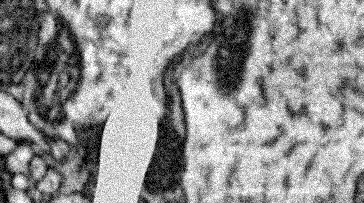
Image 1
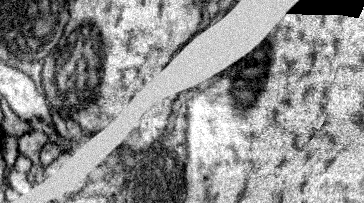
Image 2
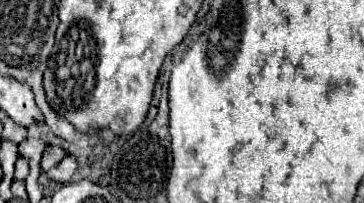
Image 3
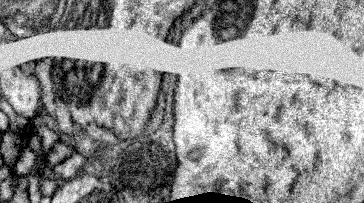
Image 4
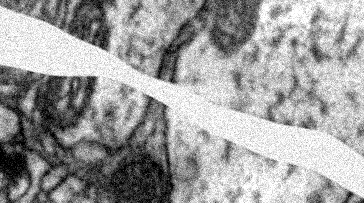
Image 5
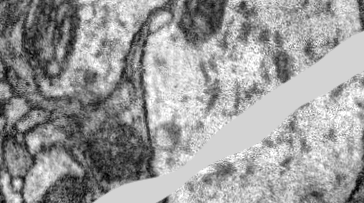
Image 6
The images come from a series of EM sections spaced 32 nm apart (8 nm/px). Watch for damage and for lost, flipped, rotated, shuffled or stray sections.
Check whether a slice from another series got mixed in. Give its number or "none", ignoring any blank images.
none

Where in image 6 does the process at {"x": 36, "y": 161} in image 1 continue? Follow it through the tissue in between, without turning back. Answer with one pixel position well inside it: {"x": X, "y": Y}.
{"x": 37, "y": 116}

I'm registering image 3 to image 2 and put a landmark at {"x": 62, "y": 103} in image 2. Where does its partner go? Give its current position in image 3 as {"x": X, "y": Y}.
{"x": 60, "y": 111}

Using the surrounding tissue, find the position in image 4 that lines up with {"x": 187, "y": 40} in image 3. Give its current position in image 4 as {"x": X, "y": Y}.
{"x": 197, "y": 12}

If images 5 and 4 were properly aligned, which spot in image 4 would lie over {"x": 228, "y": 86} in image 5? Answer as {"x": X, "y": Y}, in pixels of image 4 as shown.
{"x": 226, "y": 101}

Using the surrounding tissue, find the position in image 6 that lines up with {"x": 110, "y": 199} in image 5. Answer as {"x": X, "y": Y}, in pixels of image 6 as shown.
{"x": 84, "y": 159}

